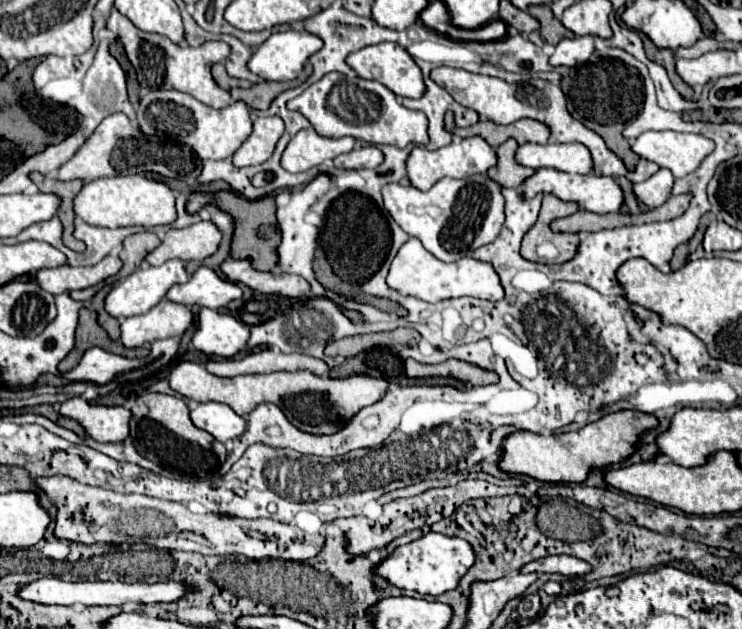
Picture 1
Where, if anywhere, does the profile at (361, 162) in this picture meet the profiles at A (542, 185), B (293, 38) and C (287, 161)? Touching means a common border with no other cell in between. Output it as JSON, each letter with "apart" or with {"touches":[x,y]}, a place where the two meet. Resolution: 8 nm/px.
{"A":"apart","B":"apart","C":{"touches":[345,152]}}

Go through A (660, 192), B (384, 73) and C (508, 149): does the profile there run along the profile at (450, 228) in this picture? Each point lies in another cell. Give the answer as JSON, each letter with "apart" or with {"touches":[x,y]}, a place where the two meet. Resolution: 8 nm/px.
{"A":"apart","B":"apart","C":{"touches":[493,180]}}

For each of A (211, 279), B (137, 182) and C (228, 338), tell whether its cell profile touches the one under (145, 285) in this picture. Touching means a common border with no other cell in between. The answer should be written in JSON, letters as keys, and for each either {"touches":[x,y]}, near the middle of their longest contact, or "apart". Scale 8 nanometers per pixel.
{"A":{"touches":[176,284]},"B":"apart","C":"apart"}

